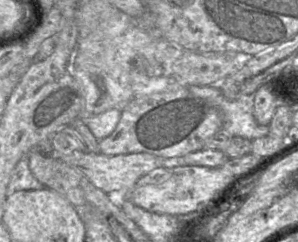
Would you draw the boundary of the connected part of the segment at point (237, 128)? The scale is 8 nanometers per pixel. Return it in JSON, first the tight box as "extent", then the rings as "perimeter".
{"extent":[188,84,269,140],"perimeter":[[[220,84],[191,85],[188,90],[195,96],[213,104],[222,115],[222,129],[231,136],[240,136],[249,140],[269,134],[269,126],[260,125],[253,115],[255,94],[228,99],[220,90]]]}

